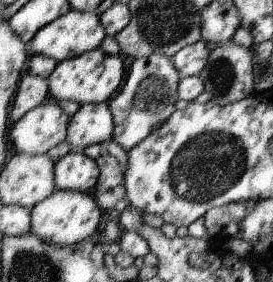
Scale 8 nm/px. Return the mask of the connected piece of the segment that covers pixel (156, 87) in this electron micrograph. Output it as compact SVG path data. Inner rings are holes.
M152 53L149 57L135 58L128 70L125 85L108 102L114 119L112 139L129 151L155 129L159 129L175 113L175 103L179 101L179 81L179 71L167 56Z

